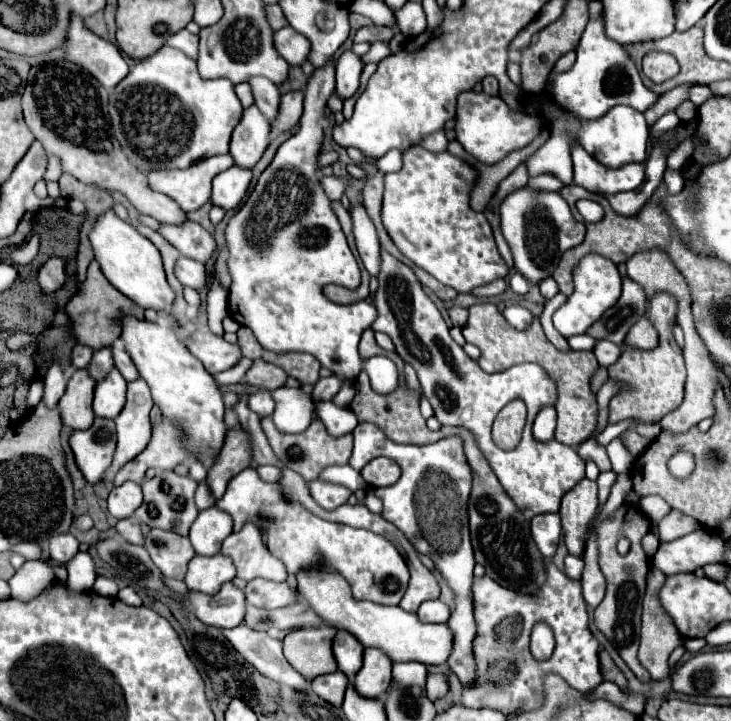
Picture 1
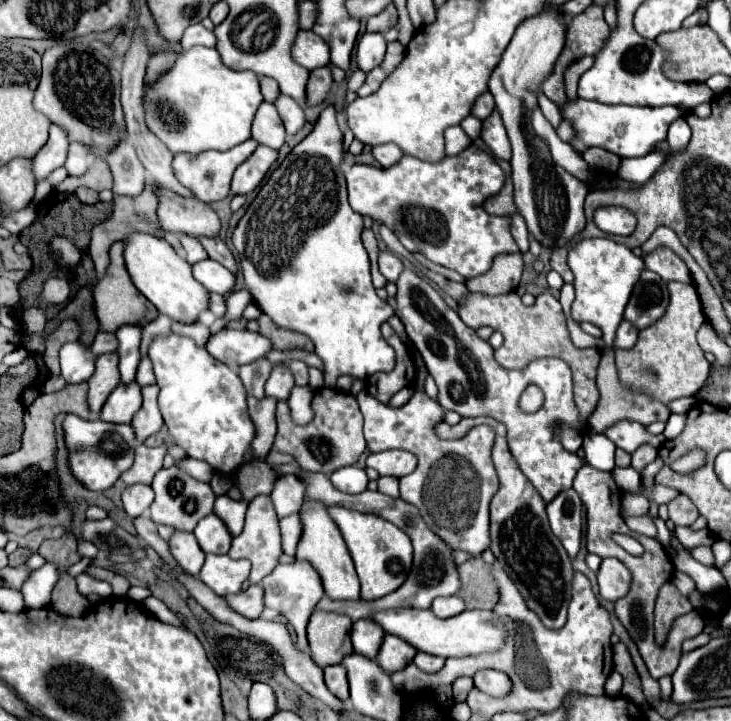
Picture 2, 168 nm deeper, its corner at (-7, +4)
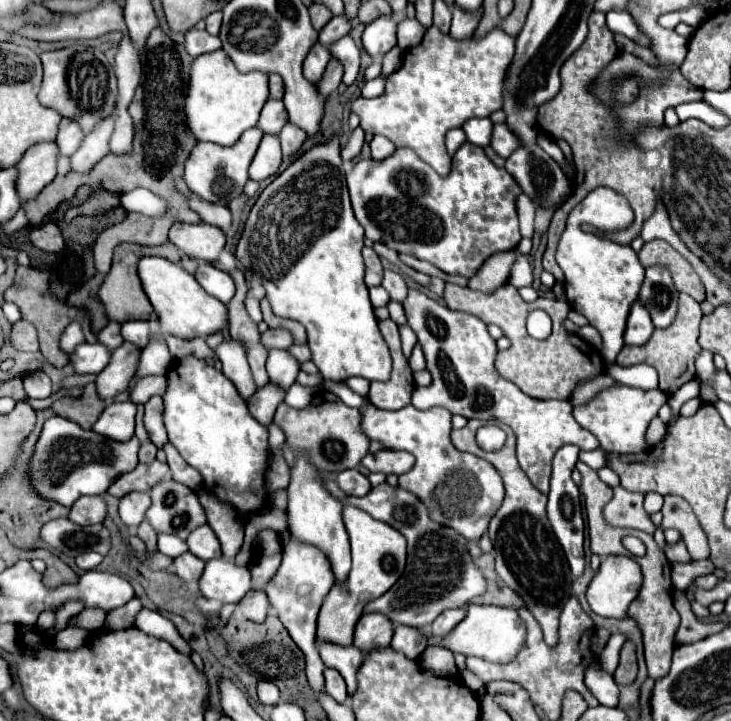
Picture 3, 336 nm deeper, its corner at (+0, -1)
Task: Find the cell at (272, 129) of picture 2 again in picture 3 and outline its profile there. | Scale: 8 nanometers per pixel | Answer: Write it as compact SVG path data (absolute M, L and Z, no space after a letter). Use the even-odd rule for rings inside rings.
M280 99L266 101L260 113L258 127L264 129L264 133L280 133L286 123L288 123L288 113L284 111L284 103Z

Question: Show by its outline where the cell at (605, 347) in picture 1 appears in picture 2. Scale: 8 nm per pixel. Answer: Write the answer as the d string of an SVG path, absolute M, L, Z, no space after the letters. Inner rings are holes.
M621 322L619 328L617 328L617 334L615 334L615 340L613 340L613 348L615 350L621 350L621 348L633 348L633 344L637 342L637 328L633 328L631 324L625 324Z

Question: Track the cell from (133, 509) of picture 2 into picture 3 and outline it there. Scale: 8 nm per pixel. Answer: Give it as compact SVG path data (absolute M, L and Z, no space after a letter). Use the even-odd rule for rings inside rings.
M128 493L120 499L120 519L128 527L138 527L144 521L144 515L150 507L150 495L148 493Z

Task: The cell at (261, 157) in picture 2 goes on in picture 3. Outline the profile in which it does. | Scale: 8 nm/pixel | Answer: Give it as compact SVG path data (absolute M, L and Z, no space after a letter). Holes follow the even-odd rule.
M264 135L262 143L258 147L258 153L250 165L250 179L262 181L278 171L282 163L282 151L280 151L280 139L278 135Z

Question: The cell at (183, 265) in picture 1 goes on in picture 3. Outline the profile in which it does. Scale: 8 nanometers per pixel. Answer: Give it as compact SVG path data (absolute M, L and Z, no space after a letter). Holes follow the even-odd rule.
M200 263L196 279L210 295L218 297L222 303L228 303L234 297L234 279L214 265Z

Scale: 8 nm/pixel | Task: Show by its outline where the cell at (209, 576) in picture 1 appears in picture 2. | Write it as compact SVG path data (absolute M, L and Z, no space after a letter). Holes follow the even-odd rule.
M207 554L199 572L199 580L215 594L227 596L241 590L241 584L249 576L249 560L233 560L229 556Z

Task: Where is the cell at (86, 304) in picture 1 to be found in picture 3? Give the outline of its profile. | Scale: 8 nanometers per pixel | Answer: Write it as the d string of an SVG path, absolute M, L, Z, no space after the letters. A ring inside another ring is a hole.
M122 243L122 245L118 245L118 249L114 251L112 269L106 275L106 279L104 279L102 287L100 287L100 293L98 293L100 301L106 307L106 315L108 315L110 321L124 323L124 321L134 321L134 319L148 319L148 321L158 319L154 307L150 305L150 301L148 301L148 297L146 297L146 293L142 289L142 281L138 277L138 261L144 255L162 255L164 259L180 263L180 251L172 243L164 243L160 247L144 247L144 245L134 245L134 243Z

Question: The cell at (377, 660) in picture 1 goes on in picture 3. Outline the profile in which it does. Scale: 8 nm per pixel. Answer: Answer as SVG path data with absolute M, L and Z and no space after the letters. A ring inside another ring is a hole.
M398 625L396 631L394 631L390 647L406 653L406 657L410 657L410 659L416 659L428 647L428 639L426 639L422 629L408 627L408 625Z

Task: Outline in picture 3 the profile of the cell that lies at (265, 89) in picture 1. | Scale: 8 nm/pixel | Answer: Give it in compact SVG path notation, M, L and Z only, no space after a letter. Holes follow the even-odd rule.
M284 125L284 129L280 131L280 143L282 143L282 153L284 157L292 157L298 153L298 149L302 147L302 143L306 141L306 133L302 133L302 129L294 129L294 125Z

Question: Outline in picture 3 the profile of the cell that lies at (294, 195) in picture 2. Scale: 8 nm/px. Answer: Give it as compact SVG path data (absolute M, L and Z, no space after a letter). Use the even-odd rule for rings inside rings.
M332 137L328 143L324 145L316 145L312 147L308 153L304 153L300 159L296 159L282 175L276 177L276 181L272 181L262 195L258 197L258 201L254 203L250 217L246 221L244 233L240 237L240 243L236 247L236 259L242 263L242 267L246 267L252 275L258 277L258 281L264 285L266 289L266 297L272 305L272 311L280 317L288 317L294 321L300 321L306 331L308 331L308 345L312 349L312 361L316 363L316 367L320 369L324 379L332 379L332 381L344 381L348 377L364 377L368 381L388 381L390 379L390 371L392 371L392 359L390 359L390 351L388 345L378 329L378 319L374 315L372 303L368 299L368 287L364 285L364 261L362 261L362 247L364 247L364 229L362 225L358 225L354 213L352 213L352 205L350 205L350 195L348 195L348 187L344 181L344 167L342 167L342 159L340 159L340 149L338 149L338 137Z

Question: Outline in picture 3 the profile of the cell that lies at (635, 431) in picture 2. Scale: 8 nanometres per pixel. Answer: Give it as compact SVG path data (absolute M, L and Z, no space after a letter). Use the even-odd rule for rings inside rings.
M614 383L608 389L602 389L596 397L592 397L588 403L580 405L574 409L576 421L594 433L602 445L604 451L612 453L640 453L648 449L648 443L644 439L644 433L650 425L650 421L658 415L658 409L668 403L668 393L660 389L638 389L638 387L628 387L622 383Z

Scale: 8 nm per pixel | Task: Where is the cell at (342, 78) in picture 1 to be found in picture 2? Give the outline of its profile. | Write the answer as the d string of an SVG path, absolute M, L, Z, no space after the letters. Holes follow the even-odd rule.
M363 34L357 44L357 68L361 72L371 72L383 62L387 42L383 40L383 34Z

